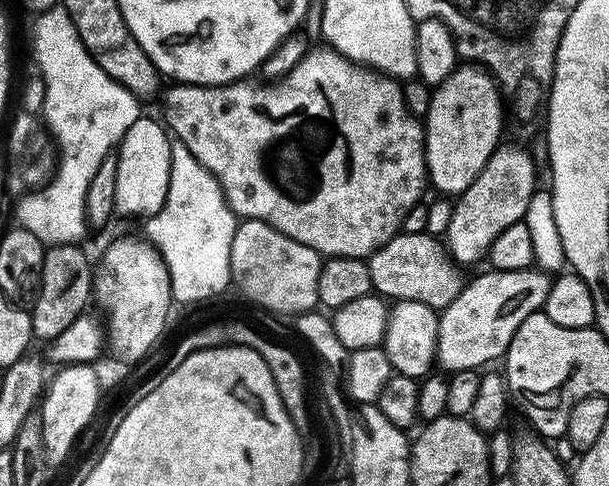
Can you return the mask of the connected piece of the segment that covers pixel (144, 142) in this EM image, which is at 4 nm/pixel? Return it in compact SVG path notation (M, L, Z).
M138 118L118 146L115 213L149 218L163 207L169 184L172 140L167 129L152 118Z

